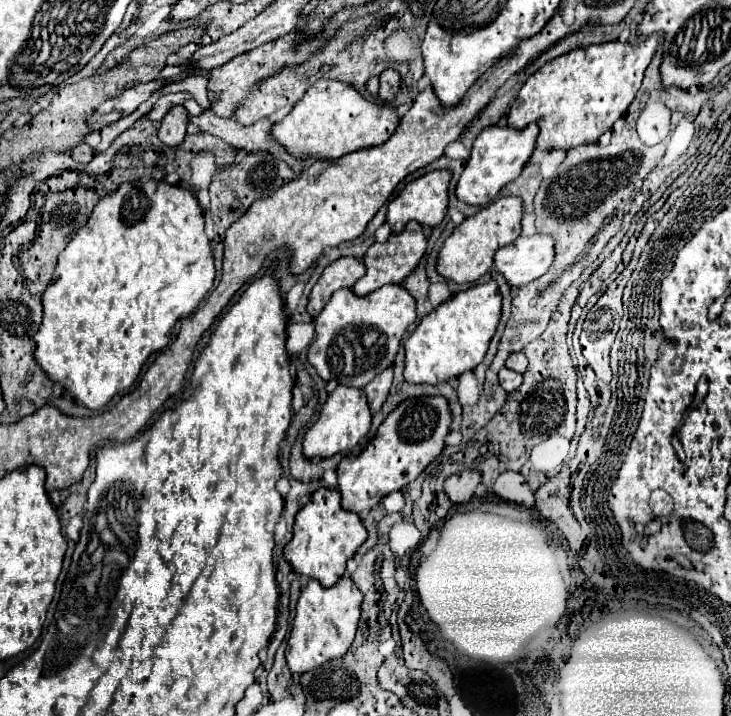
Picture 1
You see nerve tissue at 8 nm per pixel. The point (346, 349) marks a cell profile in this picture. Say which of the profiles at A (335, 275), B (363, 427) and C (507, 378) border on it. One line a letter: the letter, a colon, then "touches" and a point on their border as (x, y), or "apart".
A: touches (330, 298)
B: touches (350, 386)
C: apart

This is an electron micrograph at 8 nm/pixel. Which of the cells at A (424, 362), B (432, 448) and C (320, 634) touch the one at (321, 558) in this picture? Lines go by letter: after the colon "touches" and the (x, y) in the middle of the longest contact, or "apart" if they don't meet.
A: apart
B: touches (343, 505)
C: touches (328, 586)

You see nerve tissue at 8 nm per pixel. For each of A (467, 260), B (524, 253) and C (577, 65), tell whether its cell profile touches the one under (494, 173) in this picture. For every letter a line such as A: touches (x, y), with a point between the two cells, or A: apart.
A: touches (490, 202)
B: apart
C: touches (526, 126)

